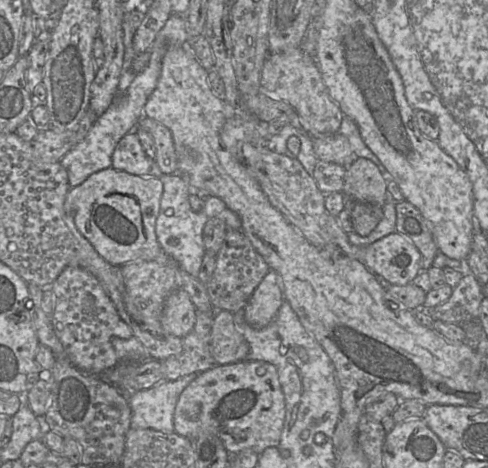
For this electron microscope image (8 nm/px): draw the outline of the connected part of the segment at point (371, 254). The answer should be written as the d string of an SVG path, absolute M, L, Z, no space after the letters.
M328 215L327 229L333 242L335 242L344 253L360 261L370 271L380 275L392 285L412 283L413 279L422 270L420 251L408 238L398 232L393 232L367 246L355 246L350 243L347 233L342 230L336 217Z

